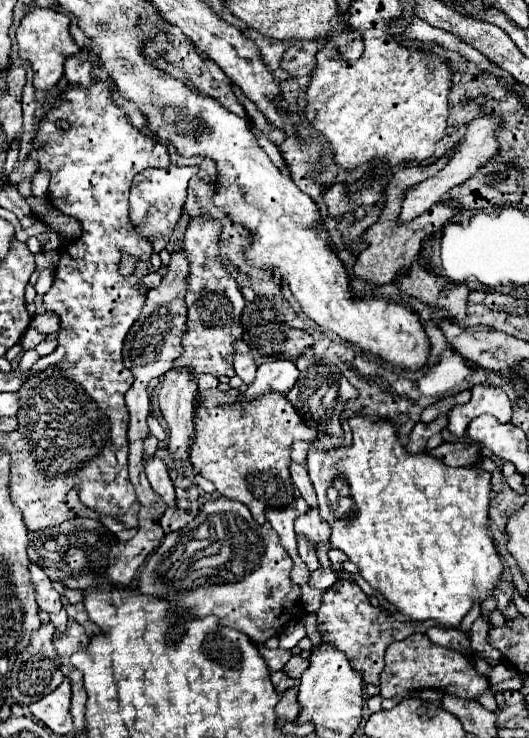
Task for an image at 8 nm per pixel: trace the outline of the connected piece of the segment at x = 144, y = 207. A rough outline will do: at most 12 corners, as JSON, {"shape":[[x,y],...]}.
{"shape":[[196,166],[134,176],[130,222],[166,248]]}

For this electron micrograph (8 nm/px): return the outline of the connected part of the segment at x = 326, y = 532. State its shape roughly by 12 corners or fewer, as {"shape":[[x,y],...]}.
{"shape":[[318,510],[298,516],[296,534],[318,548],[330,538],[330,528]]}

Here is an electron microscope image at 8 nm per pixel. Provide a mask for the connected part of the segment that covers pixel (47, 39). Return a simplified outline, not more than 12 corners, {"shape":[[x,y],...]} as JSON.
{"shape":[[32,8],[16,30],[34,88],[50,90],[80,52],[70,20]]}

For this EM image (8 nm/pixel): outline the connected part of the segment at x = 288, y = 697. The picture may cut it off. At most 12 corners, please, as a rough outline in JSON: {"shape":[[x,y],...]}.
{"shape":[[288,688],[276,704],[276,716],[294,720],[298,716],[298,688]]}

